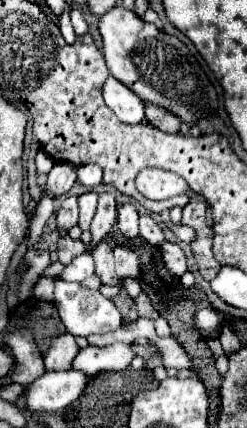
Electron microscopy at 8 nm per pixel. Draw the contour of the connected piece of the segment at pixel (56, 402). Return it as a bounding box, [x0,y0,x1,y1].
[25,370,87,412]

